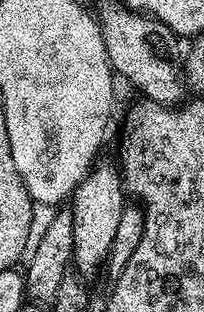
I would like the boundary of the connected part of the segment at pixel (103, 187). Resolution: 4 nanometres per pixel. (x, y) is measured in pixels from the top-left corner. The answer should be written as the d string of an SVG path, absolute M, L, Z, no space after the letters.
M94 166L89 176L77 186L71 196L75 237L72 264L86 277L92 277L100 267L102 270L106 266L111 241L114 240L119 225L119 217L123 217L123 209L127 206L127 188L120 170L116 166L101 166Z

